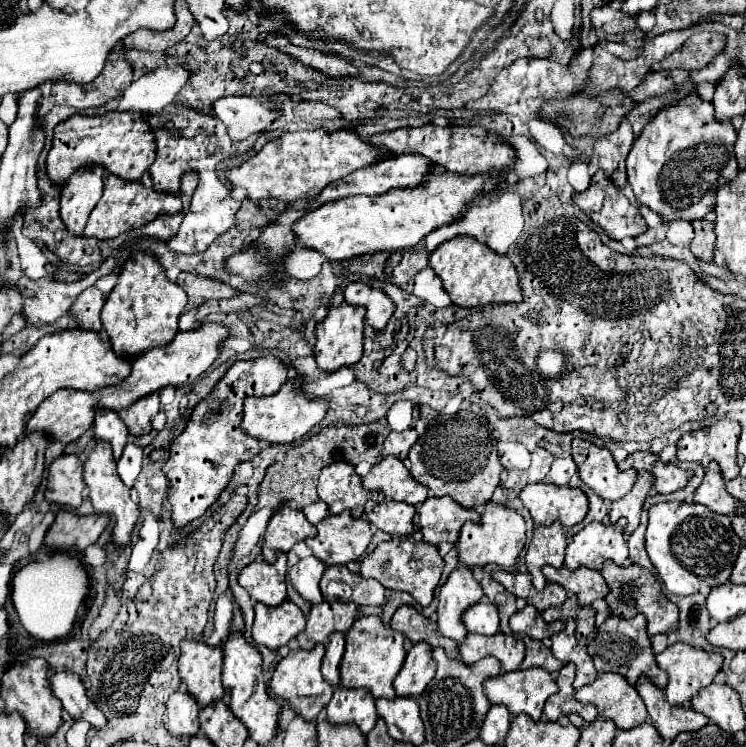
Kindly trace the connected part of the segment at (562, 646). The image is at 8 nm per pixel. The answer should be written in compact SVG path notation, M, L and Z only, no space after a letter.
M567 620L567 626L563 632L551 636L551 652L561 662L571 662L577 668L573 688L579 690L587 684L591 684L597 678L597 672L593 668L593 660L587 654L587 650L575 640L575 622Z

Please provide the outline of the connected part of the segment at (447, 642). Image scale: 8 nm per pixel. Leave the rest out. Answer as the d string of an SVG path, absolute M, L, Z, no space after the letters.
M401 606L401 608L395 610L395 614L391 618L391 628L401 632L413 644L415 642L427 642L433 648L441 646L447 652L447 656L451 656L451 658L457 656L457 642L447 638L447 636L443 636L437 630L435 622L427 620L423 614L419 614L411 606Z

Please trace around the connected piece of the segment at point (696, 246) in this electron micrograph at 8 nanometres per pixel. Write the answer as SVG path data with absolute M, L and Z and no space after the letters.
M695 220L693 222L695 238L691 242L691 252L697 260L711 262L713 260L713 250L715 250L715 232L713 224L707 220Z

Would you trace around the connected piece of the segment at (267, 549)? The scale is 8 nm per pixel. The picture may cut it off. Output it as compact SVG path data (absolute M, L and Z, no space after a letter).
M283 508L275 512L267 524L263 536L263 556L265 562L275 562L275 552L289 552L297 542L315 536L317 528L303 516L301 510Z

